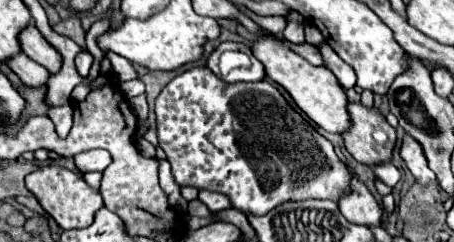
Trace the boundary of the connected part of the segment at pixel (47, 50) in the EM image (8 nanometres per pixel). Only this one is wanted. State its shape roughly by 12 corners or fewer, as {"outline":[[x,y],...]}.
{"outline":[[34,23],[20,33],[22,51],[52,75],[62,55],[42,37]]}

